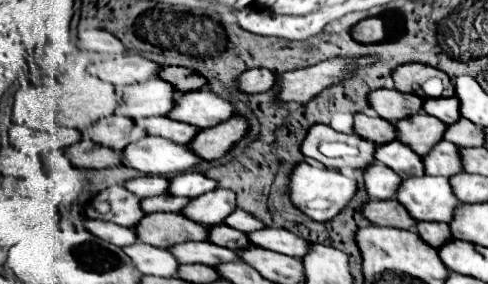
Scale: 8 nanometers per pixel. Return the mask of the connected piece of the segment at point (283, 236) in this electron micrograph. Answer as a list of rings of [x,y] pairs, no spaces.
[[[260,229],[260,231],[250,231],[248,241],[254,247],[262,247],[268,251],[284,253],[290,257],[304,257],[308,253],[310,243],[286,229]]]

